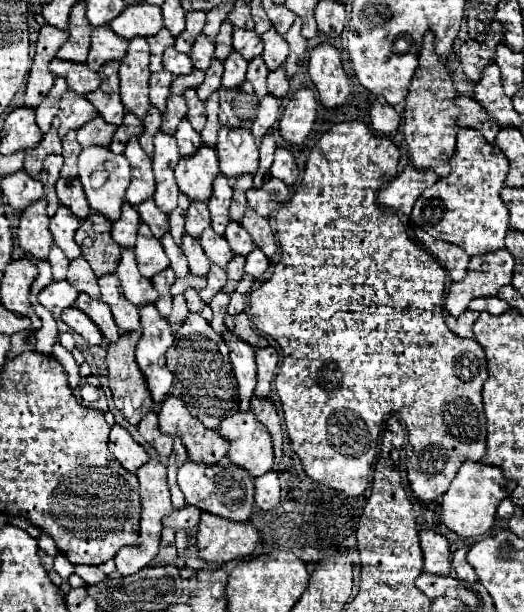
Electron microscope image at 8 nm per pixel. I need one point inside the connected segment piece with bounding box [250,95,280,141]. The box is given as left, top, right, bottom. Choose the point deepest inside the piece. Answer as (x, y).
(269, 109)

